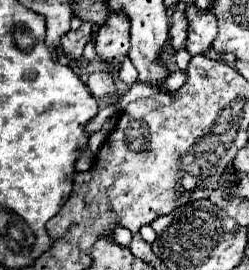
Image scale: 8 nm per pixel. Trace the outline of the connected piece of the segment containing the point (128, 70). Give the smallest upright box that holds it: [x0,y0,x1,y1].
[118,57,136,85]

